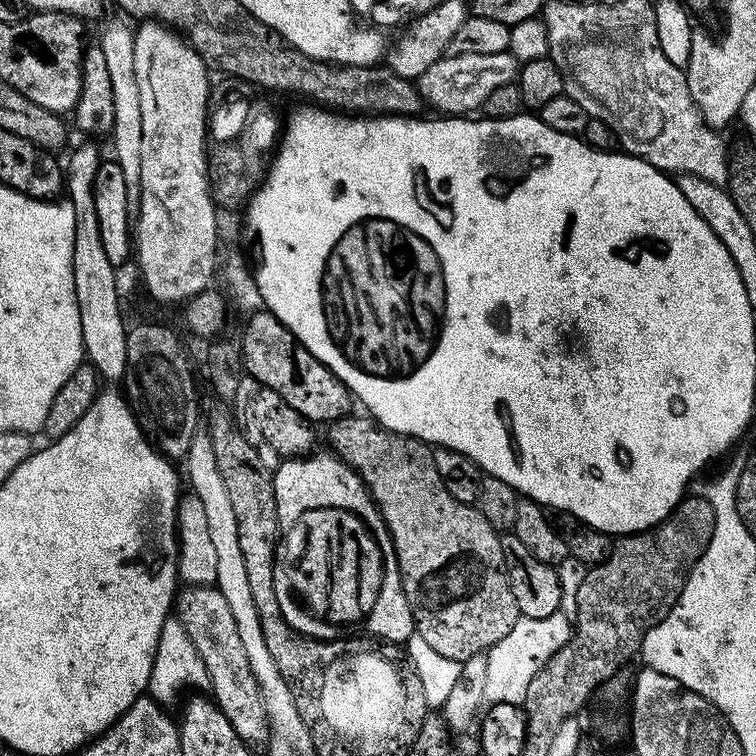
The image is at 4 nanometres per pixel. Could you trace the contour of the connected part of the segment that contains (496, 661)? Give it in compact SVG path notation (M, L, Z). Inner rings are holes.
M561 611L555 612L549 618L517 619L514 628L486 653L485 701L494 704L521 705L532 678L566 644L572 635L572 629L572 622Z

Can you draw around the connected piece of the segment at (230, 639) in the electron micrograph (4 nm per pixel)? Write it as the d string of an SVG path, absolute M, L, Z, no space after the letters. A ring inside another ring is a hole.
M214 586L185 587L174 601L174 616L182 622L190 642L194 642L194 650L198 650L198 658L202 658L208 675L207 683L212 684L211 699L222 710L222 714L226 714L230 726L234 726L234 734L238 734L238 738L242 738L249 746L263 745L270 736L266 706L262 702L260 687L254 678L250 662L246 662L246 653L242 641L238 639L238 629L234 627L234 617L230 615L230 605L226 603L226 598L222 598L222 594Z

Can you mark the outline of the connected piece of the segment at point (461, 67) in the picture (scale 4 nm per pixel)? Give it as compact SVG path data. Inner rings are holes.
M511 52L498 54L458 54L443 56L434 66L429 66L414 83L420 91L420 99L425 105L437 108L437 113L447 114L452 118L460 118L483 109L486 97L498 86L513 83L518 76L518 61Z

